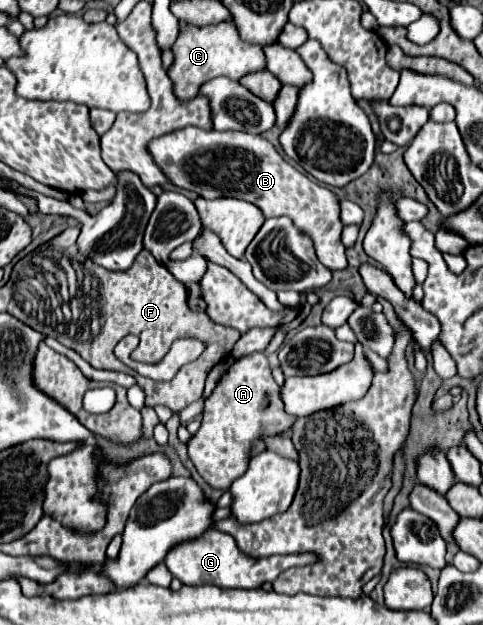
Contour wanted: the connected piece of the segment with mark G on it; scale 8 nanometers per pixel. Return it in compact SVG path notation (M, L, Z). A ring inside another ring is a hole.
M216 528L206 530L196 540L188 540L182 544L176 544L166 554L166 568L174 578L178 578L182 584L188 586L220 586L220 588L260 588L264 582L274 582L276 576L292 566L304 566L312 564L316 558L310 554L300 556L270 556L270 558L252 558L240 548L236 548L236 540L230 534L224 534Z

